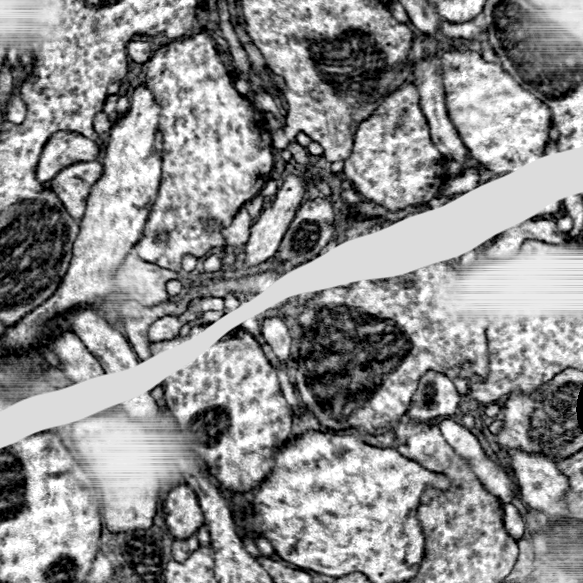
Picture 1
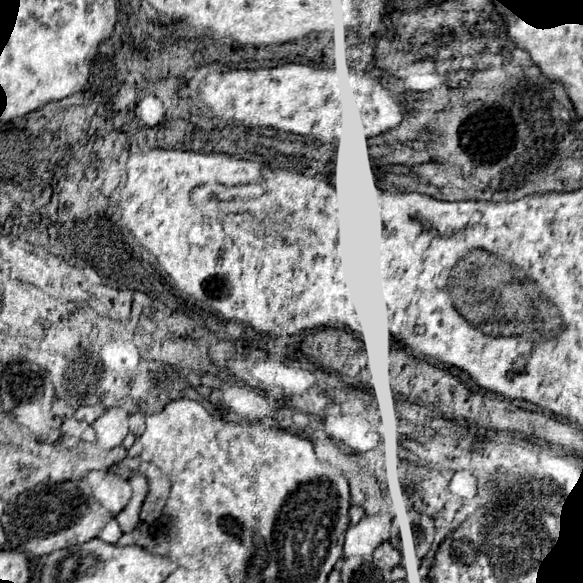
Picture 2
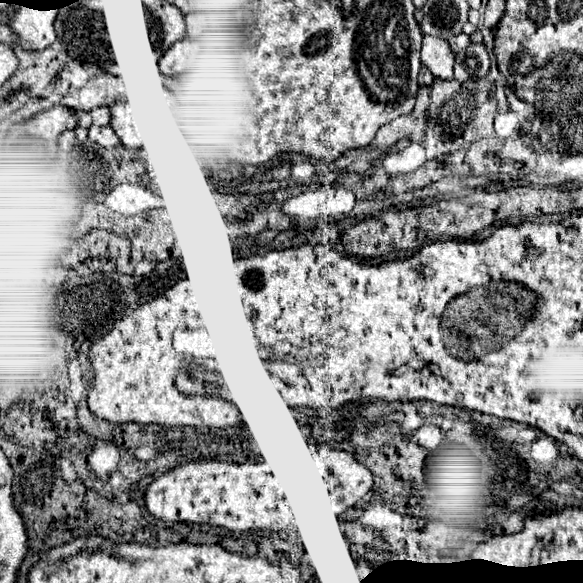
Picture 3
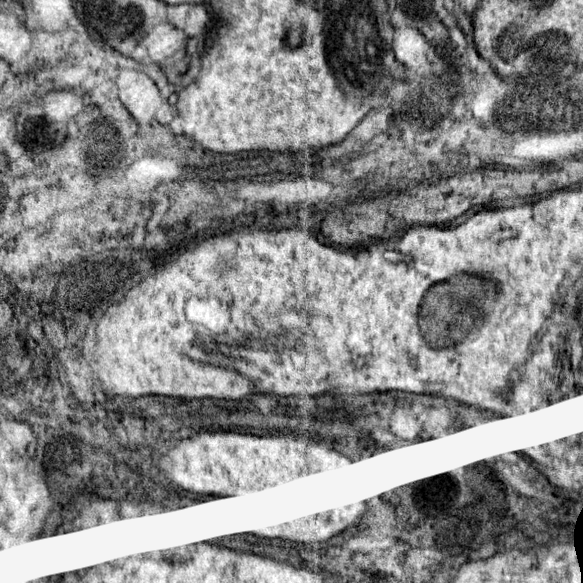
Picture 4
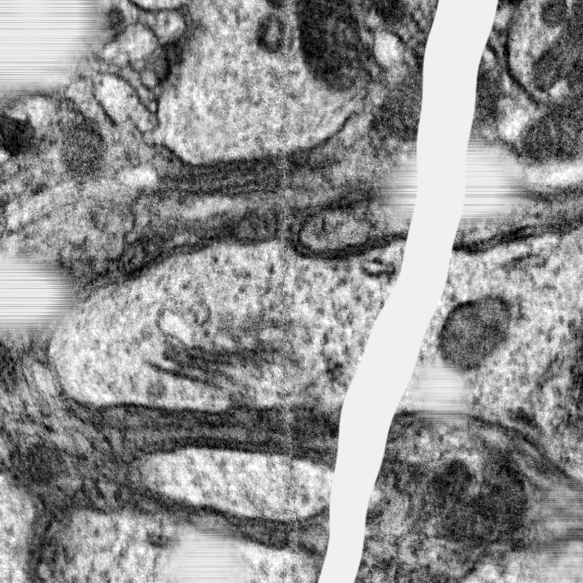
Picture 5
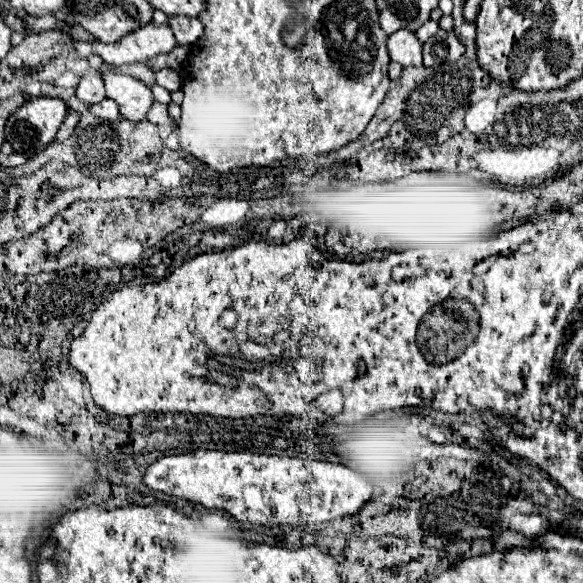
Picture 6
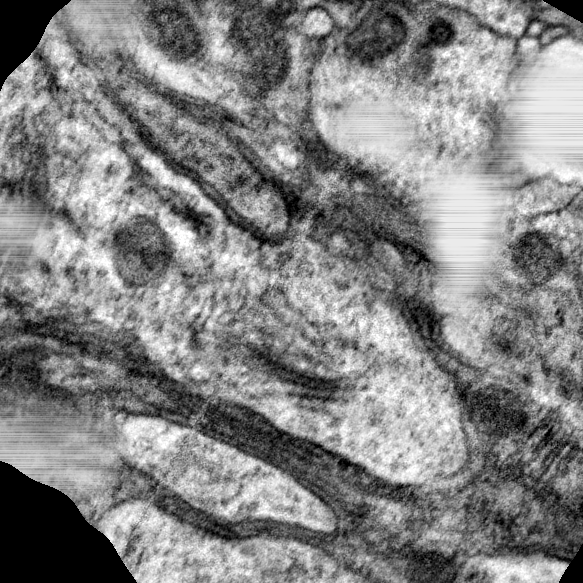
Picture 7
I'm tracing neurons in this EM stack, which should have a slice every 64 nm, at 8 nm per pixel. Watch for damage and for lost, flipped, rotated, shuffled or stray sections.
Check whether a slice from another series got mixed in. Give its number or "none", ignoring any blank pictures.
1

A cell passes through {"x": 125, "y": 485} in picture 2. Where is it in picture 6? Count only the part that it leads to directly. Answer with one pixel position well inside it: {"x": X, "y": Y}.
{"x": 146, "y": 43}

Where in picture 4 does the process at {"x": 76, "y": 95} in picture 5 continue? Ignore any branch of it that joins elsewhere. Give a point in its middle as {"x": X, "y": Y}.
{"x": 99, "y": 95}

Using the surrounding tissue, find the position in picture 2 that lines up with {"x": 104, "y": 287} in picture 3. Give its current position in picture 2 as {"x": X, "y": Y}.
{"x": 109, "y": 271}

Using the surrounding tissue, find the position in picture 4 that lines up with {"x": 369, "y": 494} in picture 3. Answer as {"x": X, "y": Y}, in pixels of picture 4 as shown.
{"x": 359, "y": 517}

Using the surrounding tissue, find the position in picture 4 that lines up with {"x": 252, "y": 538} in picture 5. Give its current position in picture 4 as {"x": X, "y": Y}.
{"x": 270, "y": 558}

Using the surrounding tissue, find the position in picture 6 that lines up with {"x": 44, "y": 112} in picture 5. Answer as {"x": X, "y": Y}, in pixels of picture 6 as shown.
{"x": 62, "y": 116}

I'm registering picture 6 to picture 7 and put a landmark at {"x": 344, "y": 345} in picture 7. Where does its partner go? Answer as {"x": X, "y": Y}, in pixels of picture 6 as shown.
{"x": 219, "y": 312}

